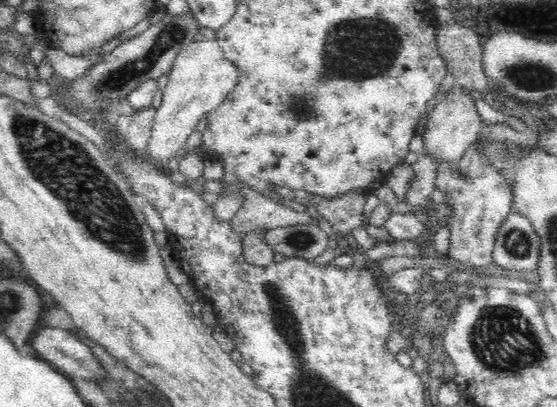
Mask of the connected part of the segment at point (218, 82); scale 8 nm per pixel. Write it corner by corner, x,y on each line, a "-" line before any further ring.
201,39
181,49
168,73
168,84
163,90
162,103
156,110
152,135
143,155
148,156
150,162
167,168
169,160
184,148
195,126
211,110
221,106
221,102
238,86
238,82
239,69
231,59
225,57
216,39

